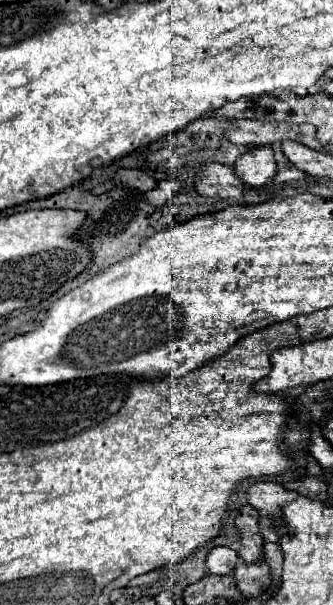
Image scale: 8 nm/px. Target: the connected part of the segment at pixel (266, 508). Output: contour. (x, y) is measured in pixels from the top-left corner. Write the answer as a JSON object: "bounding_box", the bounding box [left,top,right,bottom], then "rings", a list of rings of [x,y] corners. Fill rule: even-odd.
{"bounding_box":[248,482,298,538],"rings":[[[254,482],[248,492],[248,502],[258,510],[258,528],[262,538],[280,538],[282,524],[280,524],[280,508],[286,502],[292,502],[298,494],[292,490],[284,490],[282,484],[276,482]]]}

